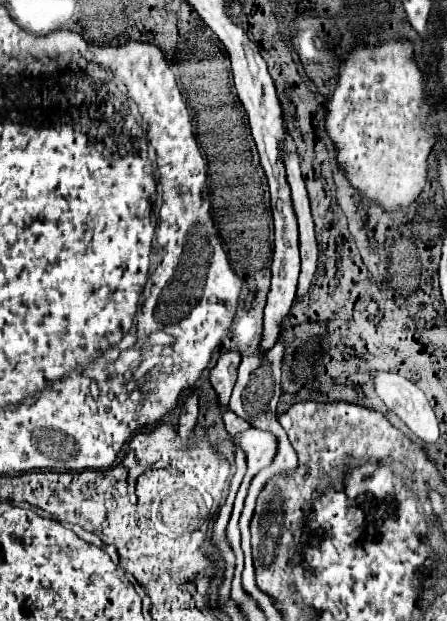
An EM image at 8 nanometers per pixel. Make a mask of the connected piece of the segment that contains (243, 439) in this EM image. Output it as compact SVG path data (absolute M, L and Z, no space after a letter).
M245 429L233 437L229 437L233 449L241 449L247 457L247 473L243 477L243 483L239 487L239 493L235 497L235 505L233 505L233 511L241 513L243 509L243 501L245 501L245 495L247 495L247 489L249 489L249 483L251 479L263 469L267 467L273 457L275 457L275 449L277 449L277 439L267 433L267 431L257 431L257 429Z

